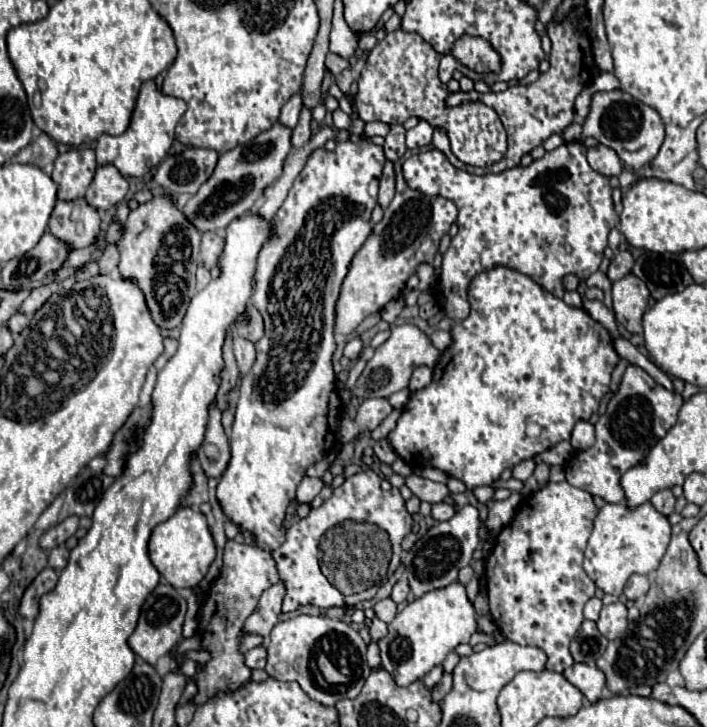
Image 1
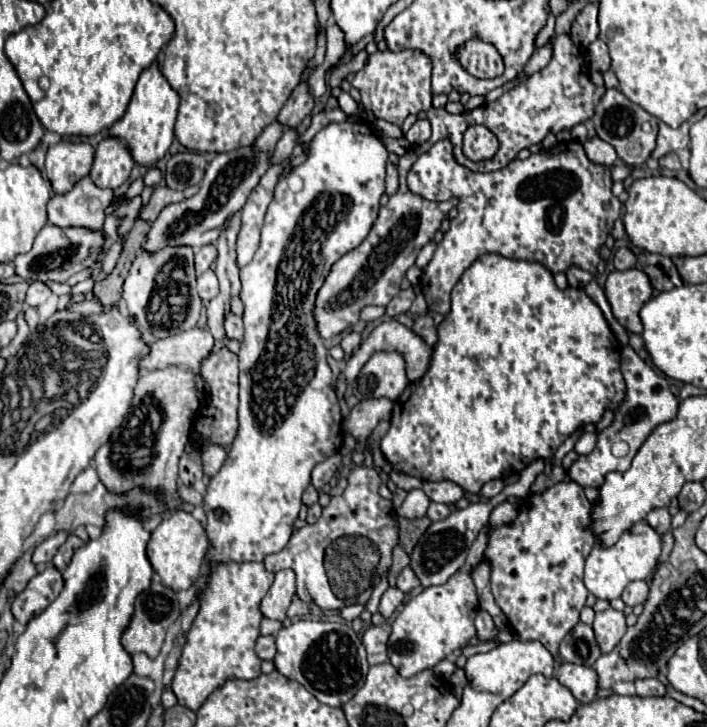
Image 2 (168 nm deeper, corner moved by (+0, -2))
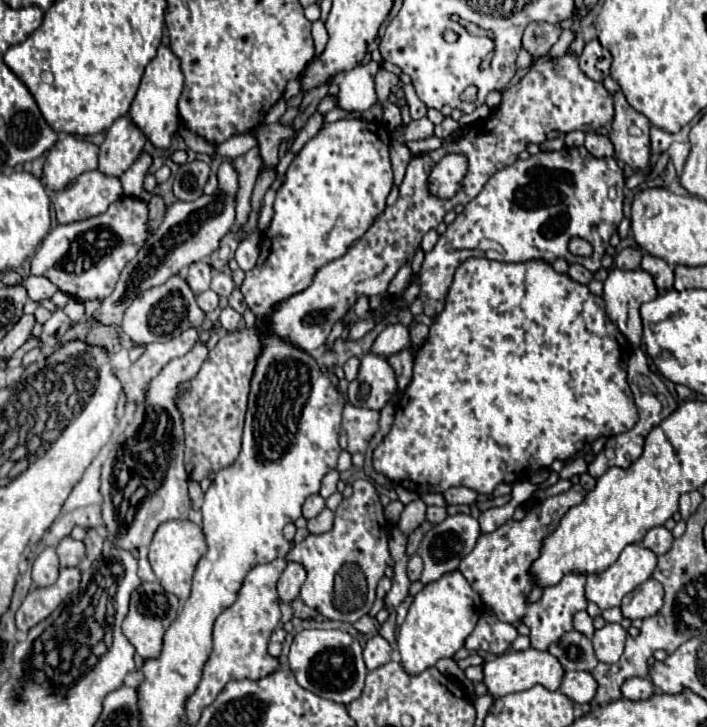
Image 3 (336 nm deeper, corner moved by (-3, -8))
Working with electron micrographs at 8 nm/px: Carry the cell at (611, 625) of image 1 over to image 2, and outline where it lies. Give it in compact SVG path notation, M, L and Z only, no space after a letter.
M613 608L599 612L595 616L593 630L595 630L595 638L601 646L601 652L611 652L627 630L625 614L619 612L619 610L613 610Z

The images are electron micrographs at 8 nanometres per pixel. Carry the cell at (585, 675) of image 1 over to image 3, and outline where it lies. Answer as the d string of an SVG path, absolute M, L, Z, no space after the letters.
M566 672L560 692L568 696L572 702L586 704L594 698L596 686L598 684L594 682L594 676L590 672Z

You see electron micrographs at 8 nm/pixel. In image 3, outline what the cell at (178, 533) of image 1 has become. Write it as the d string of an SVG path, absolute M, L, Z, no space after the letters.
M170 520L158 526L152 544L150 544L150 566L162 584L166 592L176 594L182 602L190 596L190 586L192 586L192 574L198 564L198 560L206 554L206 540L204 532L200 526L192 524L190 520Z

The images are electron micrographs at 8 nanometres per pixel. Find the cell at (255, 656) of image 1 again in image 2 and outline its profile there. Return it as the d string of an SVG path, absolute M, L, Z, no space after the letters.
M261 636L261 638L257 638L255 654L261 660L273 660L273 656L275 656L275 640L273 640L273 636Z

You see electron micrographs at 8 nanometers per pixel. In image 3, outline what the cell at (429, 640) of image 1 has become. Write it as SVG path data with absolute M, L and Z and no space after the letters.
M446 572L442 578L426 584L412 600L406 620L398 632L398 652L408 674L420 674L434 666L440 658L450 658L464 646L464 640L474 630L476 622L484 614L484 602L480 594L458 572Z

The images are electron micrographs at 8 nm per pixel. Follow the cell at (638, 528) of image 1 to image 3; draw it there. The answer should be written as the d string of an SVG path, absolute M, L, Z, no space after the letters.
M630 544L622 550L620 558L602 574L592 574L586 580L586 600L594 602L600 610L620 606L624 594L646 582L656 566L654 552L640 544Z

